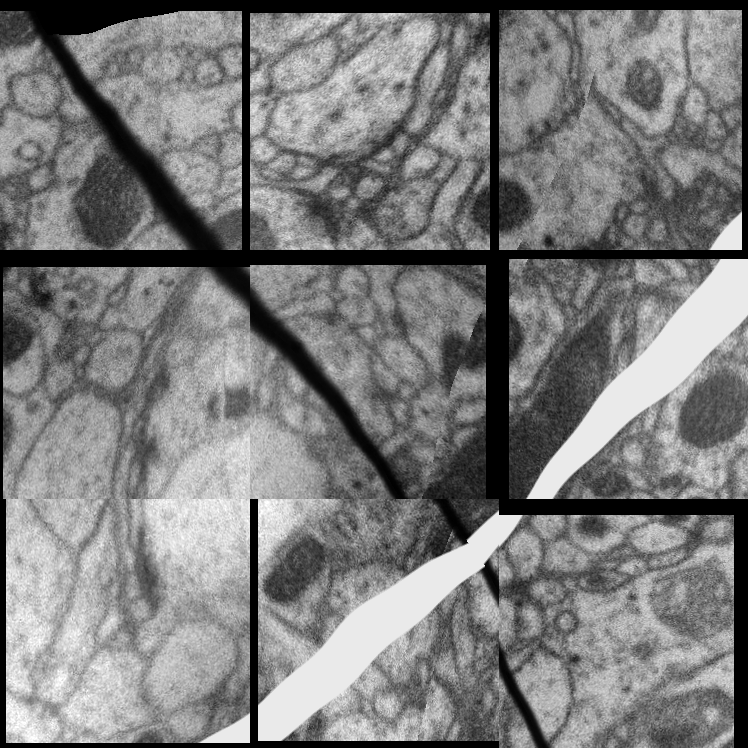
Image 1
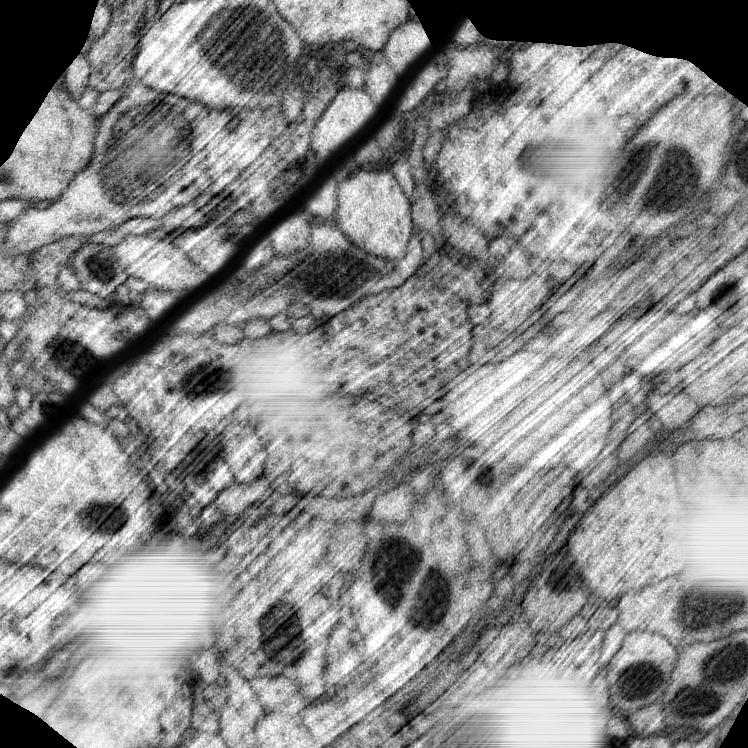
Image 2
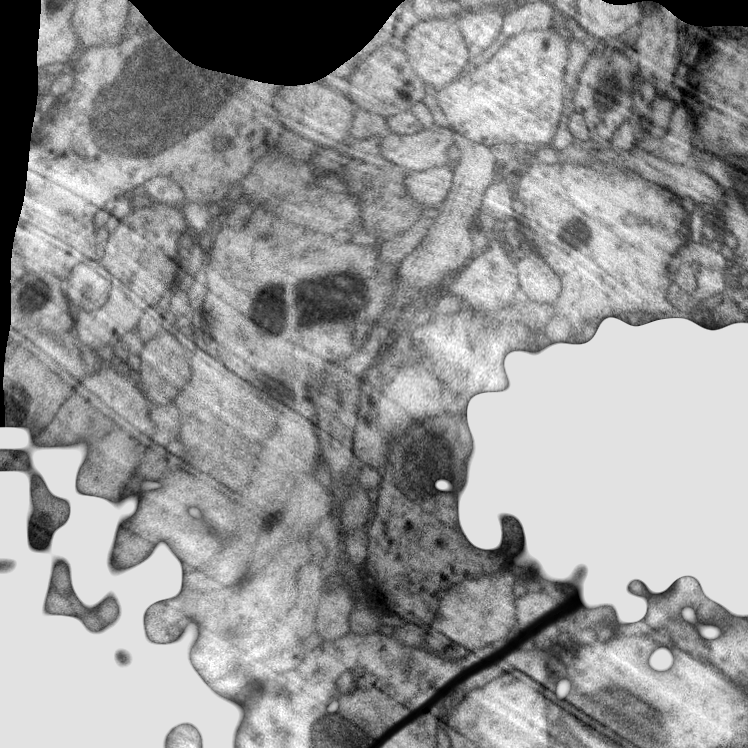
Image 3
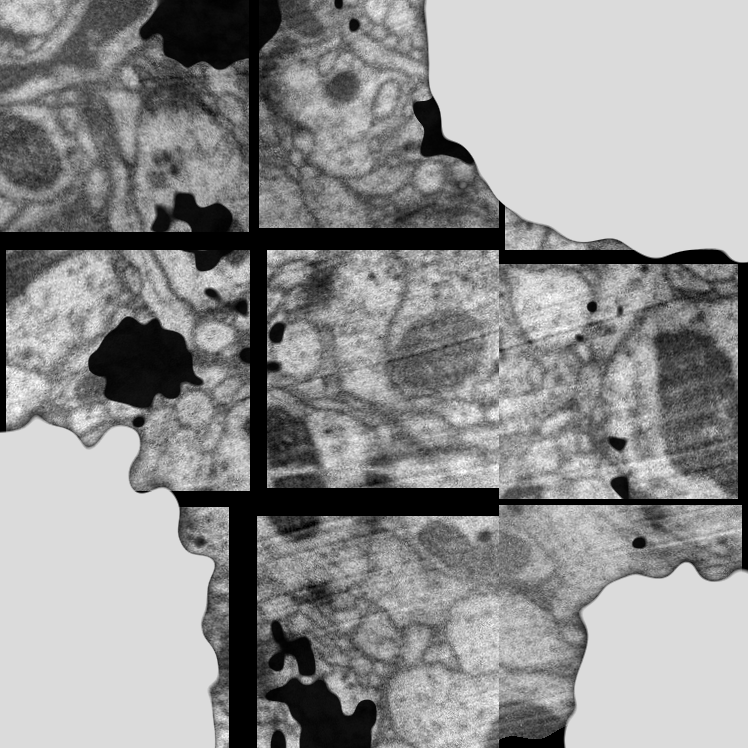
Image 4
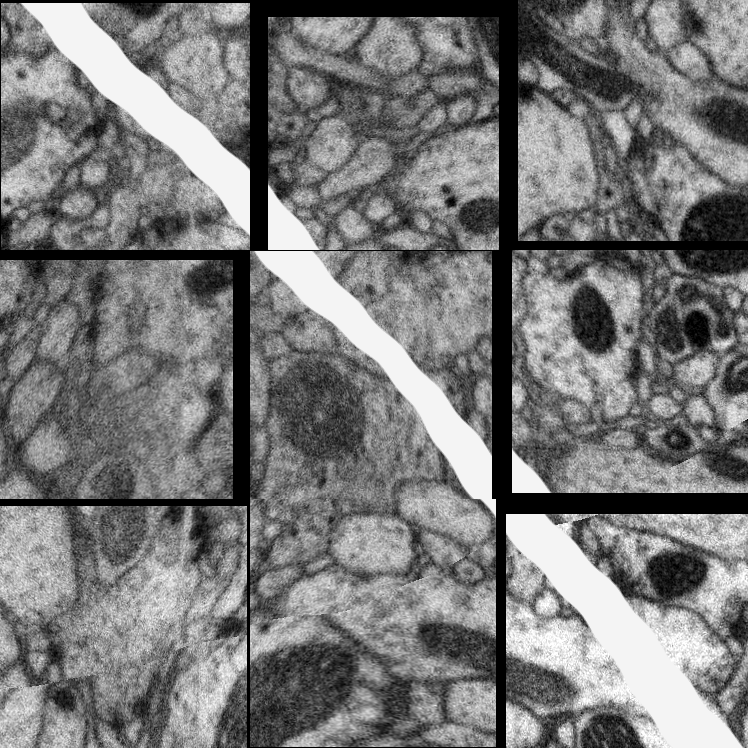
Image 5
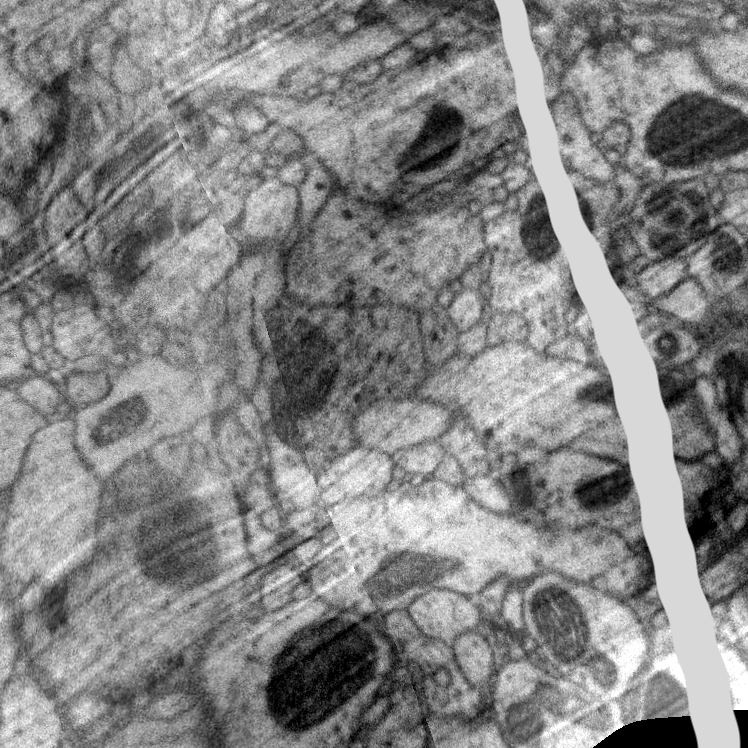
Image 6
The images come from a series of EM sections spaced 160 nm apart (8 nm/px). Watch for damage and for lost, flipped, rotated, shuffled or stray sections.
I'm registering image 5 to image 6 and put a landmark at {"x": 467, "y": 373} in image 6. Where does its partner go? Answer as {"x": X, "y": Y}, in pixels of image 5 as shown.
{"x": 521, "y": 441}

